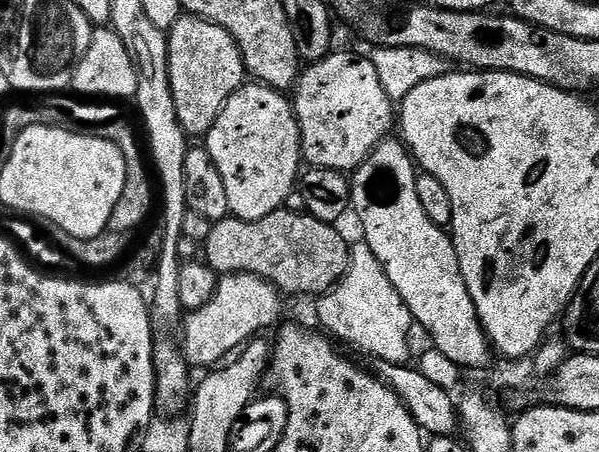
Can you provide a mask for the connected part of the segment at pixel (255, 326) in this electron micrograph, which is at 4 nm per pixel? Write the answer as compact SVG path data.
M233 275L228 283L231 284L227 287L226 282L219 282L209 303L190 312L186 316L187 320L182 320L181 350L192 368L211 369L222 364L230 351L238 352L244 344L263 333L261 331L266 327L274 328L280 322L278 319L281 295L272 283L266 283L256 275Z

